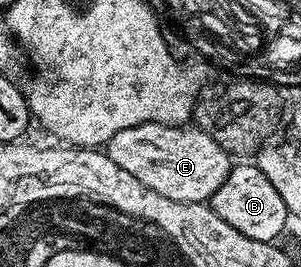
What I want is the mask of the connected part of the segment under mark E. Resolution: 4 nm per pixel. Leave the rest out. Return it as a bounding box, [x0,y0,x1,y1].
[107,123,231,203]

